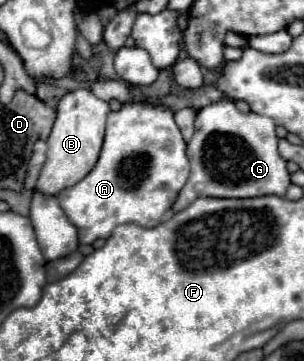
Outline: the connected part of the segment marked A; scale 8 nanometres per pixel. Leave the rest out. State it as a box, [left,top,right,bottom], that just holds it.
[57,100,189,244]

